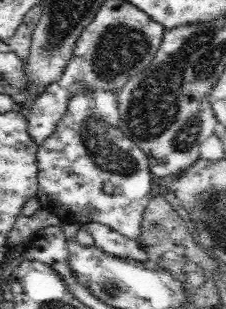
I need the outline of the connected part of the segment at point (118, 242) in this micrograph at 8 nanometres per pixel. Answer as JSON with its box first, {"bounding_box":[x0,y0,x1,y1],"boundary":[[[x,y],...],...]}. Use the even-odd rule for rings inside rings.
{"bounding_box":[81,223,148,261],"boundary":[[[89,223],[87,226],[81,225],[81,227],[86,227],[94,238],[94,244],[99,247],[99,249],[117,257],[129,258],[130,260],[145,261],[148,259],[147,253],[143,248],[143,244],[133,241],[123,234],[119,234],[117,231],[109,228],[108,226]]]}

